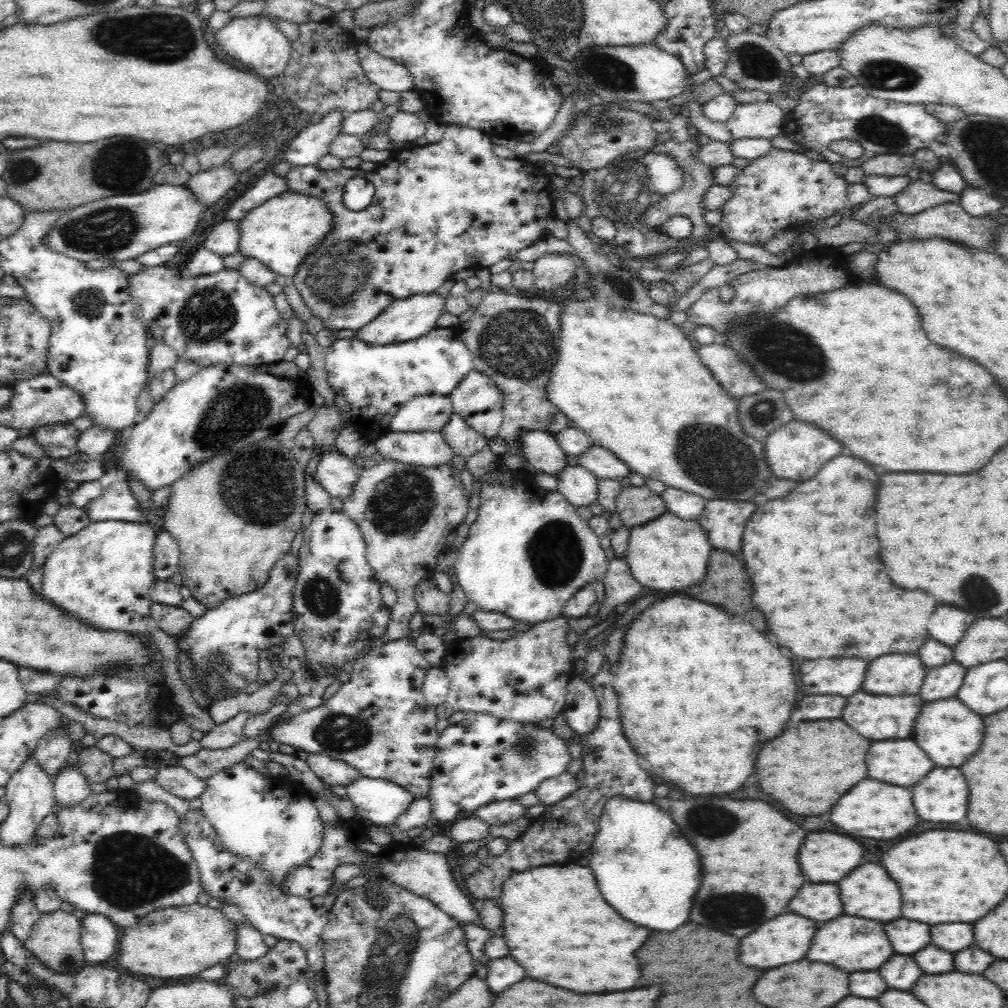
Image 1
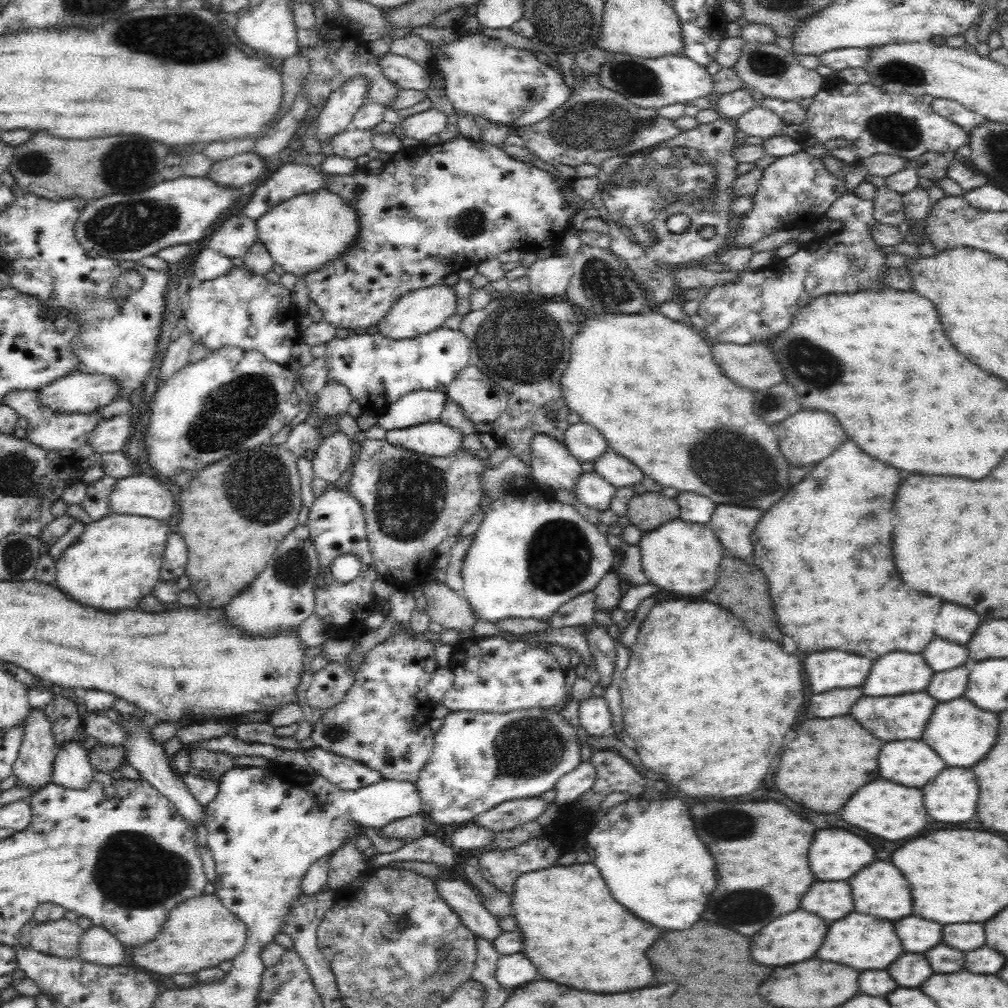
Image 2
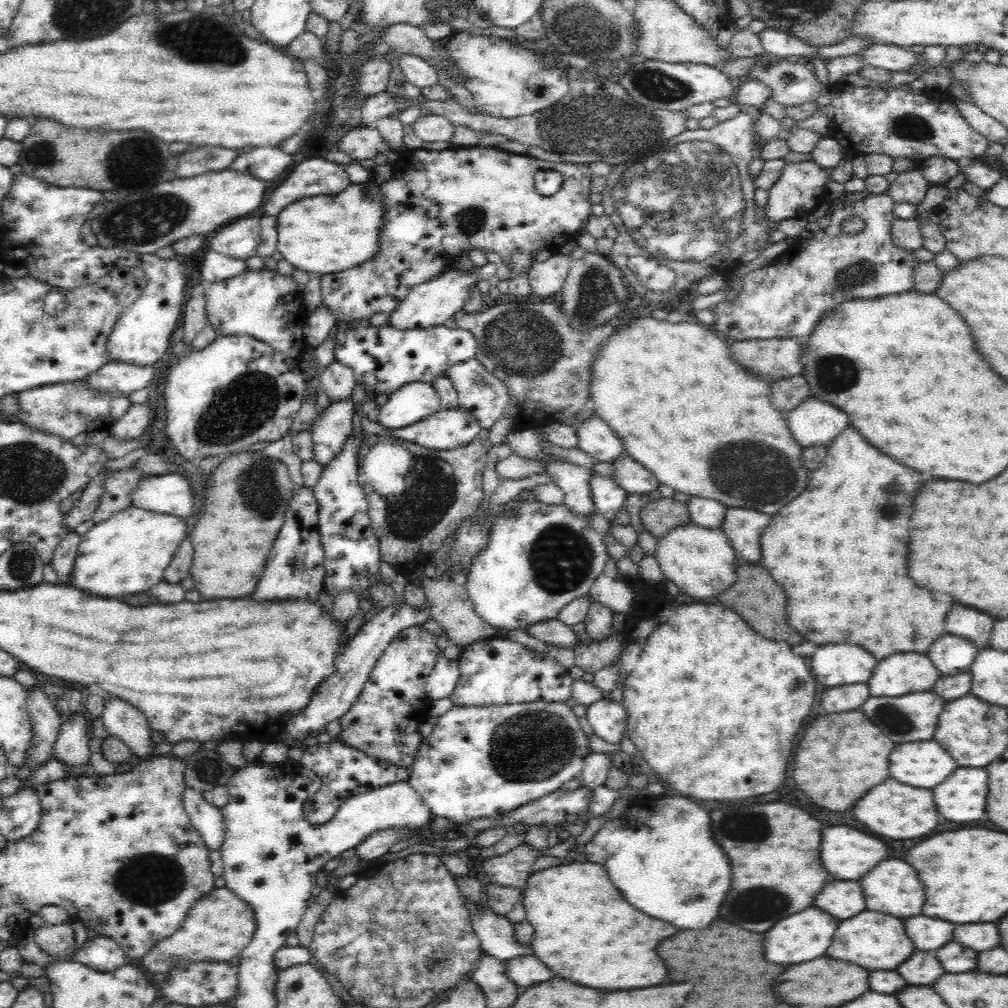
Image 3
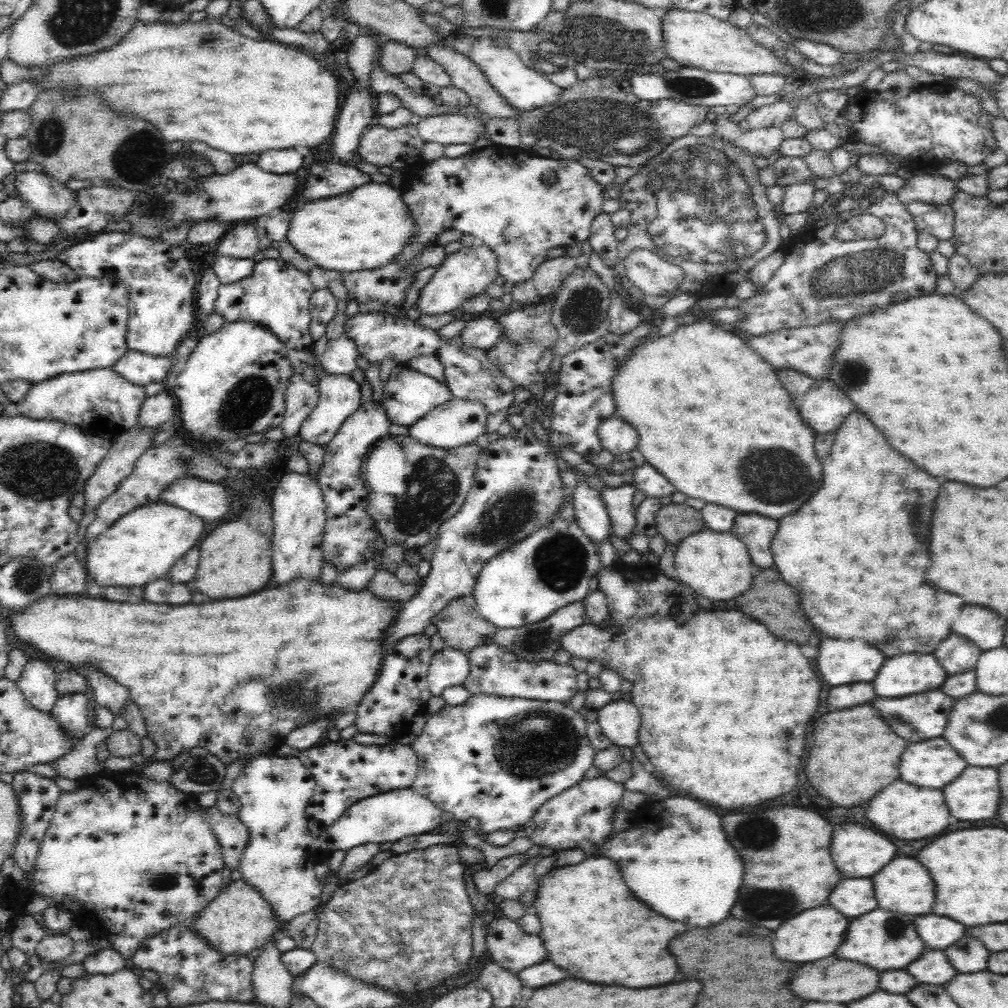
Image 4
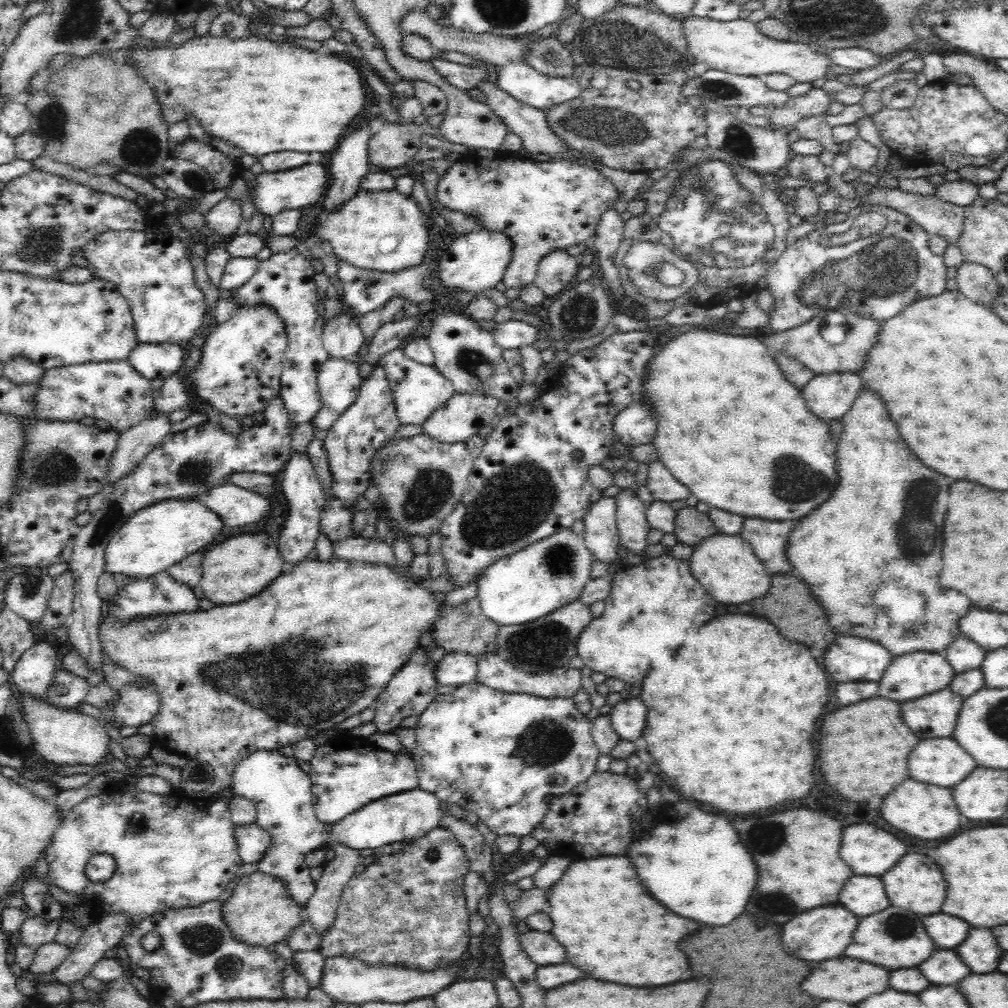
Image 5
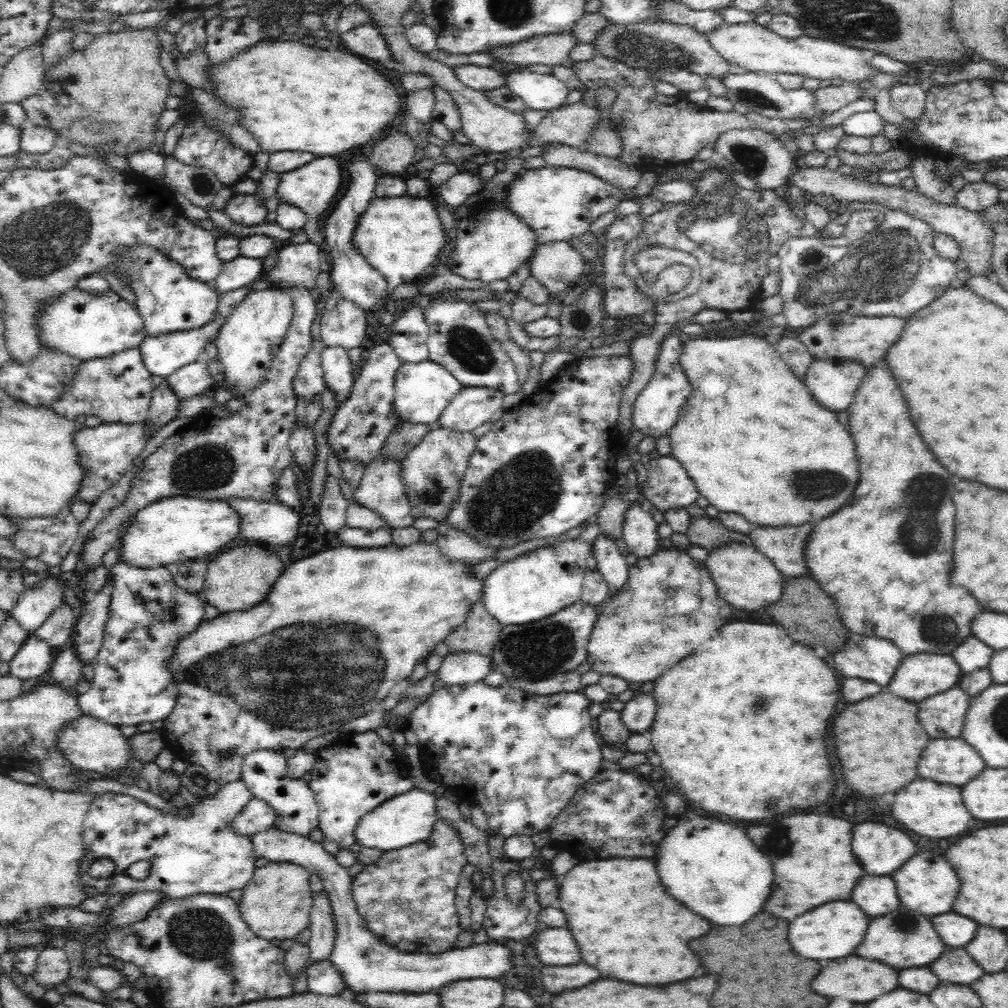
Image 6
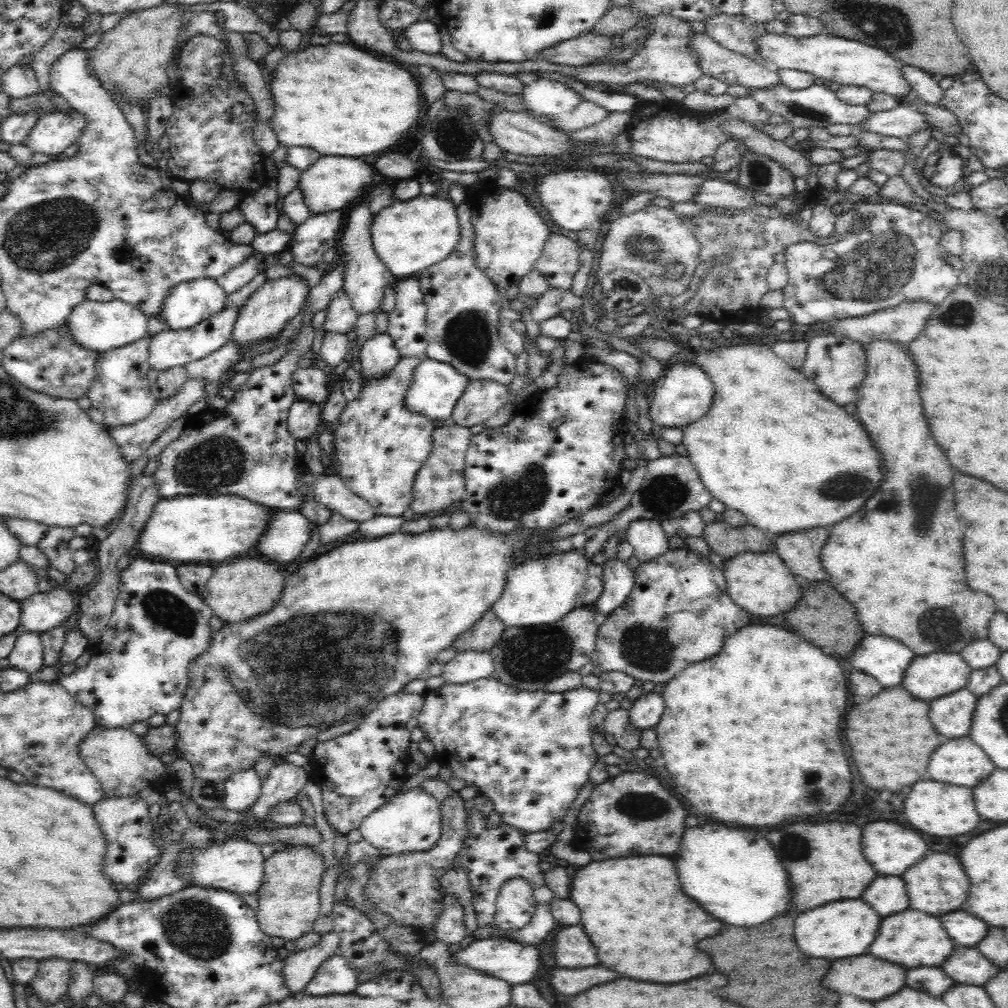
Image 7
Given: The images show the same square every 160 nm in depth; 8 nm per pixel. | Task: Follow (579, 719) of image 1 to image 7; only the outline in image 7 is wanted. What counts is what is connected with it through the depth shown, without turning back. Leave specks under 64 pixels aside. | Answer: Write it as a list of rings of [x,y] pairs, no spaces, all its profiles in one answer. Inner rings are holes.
[[[650,691],[642,694],[632,701],[631,708],[628,710],[630,725],[640,730],[652,729],[664,710],[664,699],[661,694]]]

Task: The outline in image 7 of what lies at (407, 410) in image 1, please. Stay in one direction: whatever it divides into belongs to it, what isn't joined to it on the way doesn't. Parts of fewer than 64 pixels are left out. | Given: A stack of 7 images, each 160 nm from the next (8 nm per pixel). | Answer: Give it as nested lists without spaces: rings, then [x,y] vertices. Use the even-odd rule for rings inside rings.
[[[431,358],[421,360],[412,370],[412,380],[408,382],[408,391],[406,392],[405,405],[408,411],[415,412],[424,417],[435,420],[446,420],[464,393],[469,380],[456,372],[456,369],[448,363],[438,362]]]

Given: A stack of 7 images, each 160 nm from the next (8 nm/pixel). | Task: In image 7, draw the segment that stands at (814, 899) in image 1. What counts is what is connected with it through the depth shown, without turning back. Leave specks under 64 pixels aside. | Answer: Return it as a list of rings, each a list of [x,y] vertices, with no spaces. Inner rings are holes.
[[[876,876],[860,898],[880,916],[890,916],[908,908],[906,888],[898,876]]]

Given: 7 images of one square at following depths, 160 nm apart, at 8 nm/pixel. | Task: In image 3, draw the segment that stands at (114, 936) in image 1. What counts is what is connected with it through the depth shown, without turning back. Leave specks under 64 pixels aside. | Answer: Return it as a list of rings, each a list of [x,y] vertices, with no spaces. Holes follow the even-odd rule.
[[[97,935],[86,939],[76,950],[74,958],[88,968],[106,972],[124,965],[128,956],[115,940],[108,936]]]

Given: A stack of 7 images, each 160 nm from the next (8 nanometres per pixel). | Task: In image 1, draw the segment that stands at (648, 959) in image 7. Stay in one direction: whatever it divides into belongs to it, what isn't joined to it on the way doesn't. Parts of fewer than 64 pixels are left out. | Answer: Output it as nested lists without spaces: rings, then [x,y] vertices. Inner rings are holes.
[[[540,866],[516,872],[502,882],[499,899],[502,911],[500,934],[508,944],[510,956],[526,970],[532,980],[546,982],[580,994],[604,994],[634,988],[640,966],[634,952],[648,938],[648,930],[618,916],[598,892],[596,880],[586,866]]]

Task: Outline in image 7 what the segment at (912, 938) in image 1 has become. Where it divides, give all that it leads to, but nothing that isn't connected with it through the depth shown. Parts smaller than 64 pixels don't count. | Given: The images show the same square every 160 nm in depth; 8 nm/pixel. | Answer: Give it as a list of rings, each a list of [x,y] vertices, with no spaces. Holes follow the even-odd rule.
[[[962,910],[958,912],[950,912],[940,916],[940,920],[944,922],[944,930],[948,932],[948,936],[954,940],[954,944],[958,946],[974,946],[976,942],[982,940],[982,936],[986,936],[986,924]]]

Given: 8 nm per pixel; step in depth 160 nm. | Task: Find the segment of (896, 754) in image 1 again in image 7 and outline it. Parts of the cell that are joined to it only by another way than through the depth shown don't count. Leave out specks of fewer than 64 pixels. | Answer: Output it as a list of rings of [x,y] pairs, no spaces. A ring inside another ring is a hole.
[[[956,738],[938,746],[928,758],[928,774],[936,782],[974,788],[992,772],[992,762],[971,738]]]

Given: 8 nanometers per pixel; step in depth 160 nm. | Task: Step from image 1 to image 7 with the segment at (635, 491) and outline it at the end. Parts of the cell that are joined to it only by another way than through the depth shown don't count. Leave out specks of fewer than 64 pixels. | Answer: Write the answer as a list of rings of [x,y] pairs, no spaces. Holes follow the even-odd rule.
[[[715,520],[705,524],[699,537],[713,552],[728,559],[738,552],[770,551],[772,543],[754,526],[734,528],[724,520]]]

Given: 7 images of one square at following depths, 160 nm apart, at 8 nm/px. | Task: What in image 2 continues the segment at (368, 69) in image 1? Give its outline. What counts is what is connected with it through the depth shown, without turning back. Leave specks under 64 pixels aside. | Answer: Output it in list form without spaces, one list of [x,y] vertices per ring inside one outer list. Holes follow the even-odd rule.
[[[390,53],[378,56],[378,58],[382,74],[396,87],[425,91],[430,86],[431,74],[410,58]]]

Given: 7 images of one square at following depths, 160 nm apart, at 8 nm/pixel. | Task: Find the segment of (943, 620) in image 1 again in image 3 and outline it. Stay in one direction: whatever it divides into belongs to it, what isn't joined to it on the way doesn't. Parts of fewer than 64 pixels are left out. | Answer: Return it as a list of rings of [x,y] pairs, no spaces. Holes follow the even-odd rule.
[[[954,604],[944,618],[944,634],[964,637],[979,649],[985,648],[992,634],[993,618],[972,608]]]

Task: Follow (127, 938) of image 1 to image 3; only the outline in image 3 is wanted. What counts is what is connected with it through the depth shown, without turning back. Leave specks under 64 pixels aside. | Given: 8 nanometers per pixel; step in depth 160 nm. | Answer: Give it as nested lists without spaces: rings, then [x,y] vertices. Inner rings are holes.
[[[215,887],[190,904],[184,920],[180,922],[180,928],[141,956],[140,964],[148,970],[150,976],[158,972],[169,972],[172,967],[182,963],[228,963],[244,950],[255,928],[252,907],[234,897],[226,887]]]

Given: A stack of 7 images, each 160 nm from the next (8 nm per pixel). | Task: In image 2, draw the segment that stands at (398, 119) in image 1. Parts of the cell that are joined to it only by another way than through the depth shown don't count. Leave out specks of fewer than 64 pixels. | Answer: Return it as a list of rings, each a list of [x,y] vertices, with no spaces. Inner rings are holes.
[[[433,107],[426,110],[416,108],[402,114],[402,122],[399,127],[404,130],[403,135],[415,138],[424,143],[432,134],[438,134],[446,128],[448,116]]]

